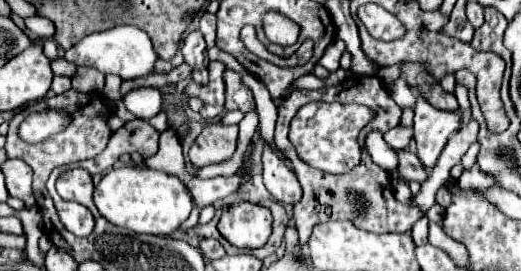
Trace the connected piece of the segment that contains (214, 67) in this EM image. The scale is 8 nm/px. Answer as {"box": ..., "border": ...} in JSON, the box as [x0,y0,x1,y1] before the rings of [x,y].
{"box":[186,62,226,120],"border":[[[210,62],[208,70],[210,70],[210,82],[206,86],[198,86],[194,82],[190,82],[186,86],[186,92],[190,96],[196,96],[196,98],[204,100],[204,108],[200,110],[200,114],[206,120],[214,119],[218,114],[224,112],[224,80],[222,80],[222,72],[226,70],[226,66],[222,62]]]}

